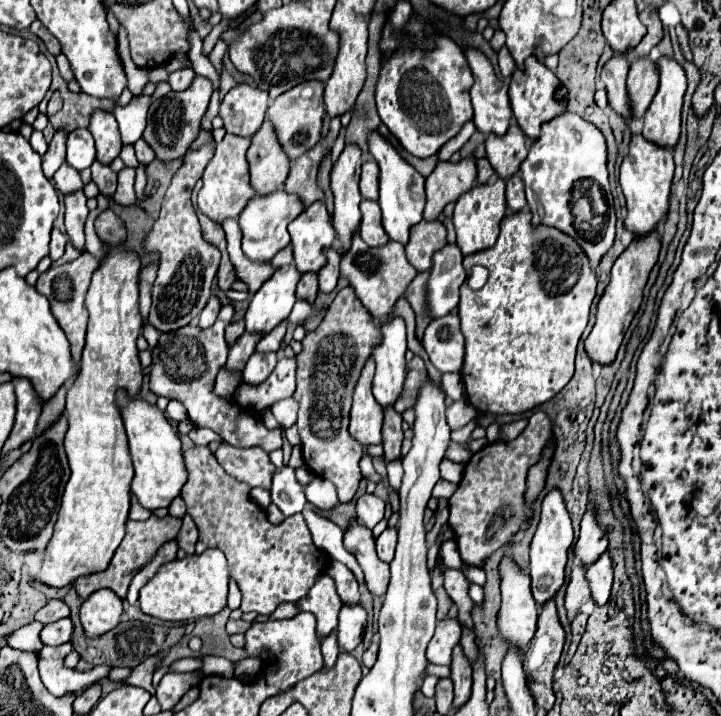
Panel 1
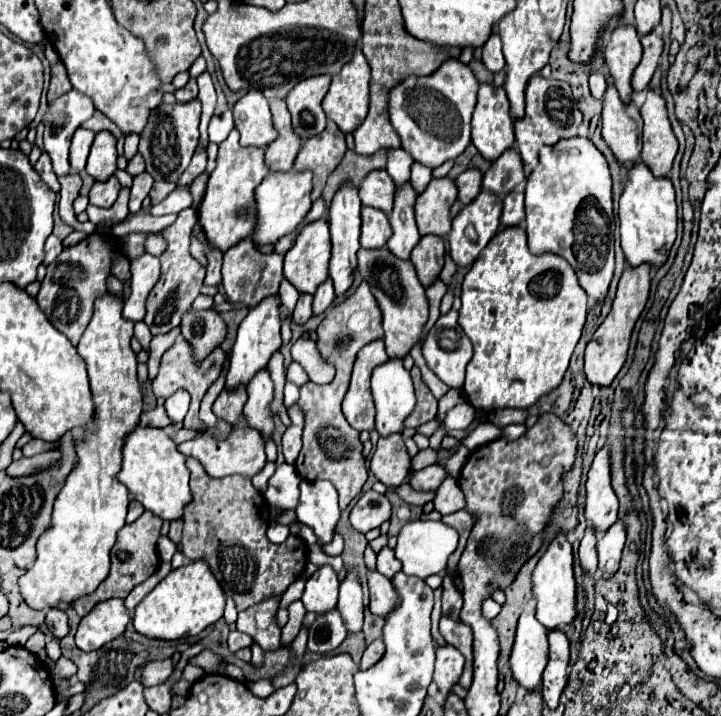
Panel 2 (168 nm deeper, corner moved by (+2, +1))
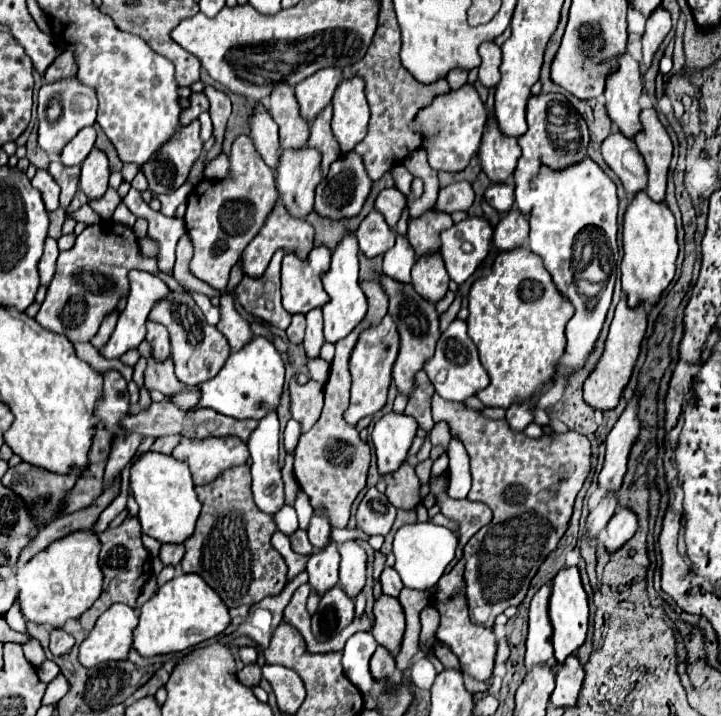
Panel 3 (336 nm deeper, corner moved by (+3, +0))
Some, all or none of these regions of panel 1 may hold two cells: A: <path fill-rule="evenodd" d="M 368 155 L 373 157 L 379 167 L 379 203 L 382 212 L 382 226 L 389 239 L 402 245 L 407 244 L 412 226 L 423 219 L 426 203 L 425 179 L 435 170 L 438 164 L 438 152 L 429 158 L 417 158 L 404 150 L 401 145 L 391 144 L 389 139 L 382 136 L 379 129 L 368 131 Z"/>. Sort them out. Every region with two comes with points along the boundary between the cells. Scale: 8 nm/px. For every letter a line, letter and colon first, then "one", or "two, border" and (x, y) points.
A: two, border (396, 146), (396, 151), (425, 178)

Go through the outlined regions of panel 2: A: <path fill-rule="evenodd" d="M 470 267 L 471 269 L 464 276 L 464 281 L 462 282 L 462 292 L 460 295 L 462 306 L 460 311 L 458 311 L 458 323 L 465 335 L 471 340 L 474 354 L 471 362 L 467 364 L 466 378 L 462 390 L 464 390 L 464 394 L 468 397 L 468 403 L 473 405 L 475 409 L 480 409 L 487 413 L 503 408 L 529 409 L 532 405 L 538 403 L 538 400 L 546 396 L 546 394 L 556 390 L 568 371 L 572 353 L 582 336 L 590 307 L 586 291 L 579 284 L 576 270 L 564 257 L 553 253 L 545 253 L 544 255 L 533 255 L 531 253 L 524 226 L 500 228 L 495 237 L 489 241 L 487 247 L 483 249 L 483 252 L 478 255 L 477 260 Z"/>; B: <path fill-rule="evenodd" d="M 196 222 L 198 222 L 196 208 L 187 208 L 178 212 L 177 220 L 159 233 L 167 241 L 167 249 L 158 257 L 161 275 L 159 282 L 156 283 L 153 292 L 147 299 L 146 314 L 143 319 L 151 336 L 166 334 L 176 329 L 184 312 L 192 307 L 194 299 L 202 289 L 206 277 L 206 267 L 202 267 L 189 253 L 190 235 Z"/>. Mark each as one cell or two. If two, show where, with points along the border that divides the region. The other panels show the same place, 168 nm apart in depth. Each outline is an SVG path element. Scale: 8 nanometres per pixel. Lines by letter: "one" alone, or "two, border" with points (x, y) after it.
A: one
B: one

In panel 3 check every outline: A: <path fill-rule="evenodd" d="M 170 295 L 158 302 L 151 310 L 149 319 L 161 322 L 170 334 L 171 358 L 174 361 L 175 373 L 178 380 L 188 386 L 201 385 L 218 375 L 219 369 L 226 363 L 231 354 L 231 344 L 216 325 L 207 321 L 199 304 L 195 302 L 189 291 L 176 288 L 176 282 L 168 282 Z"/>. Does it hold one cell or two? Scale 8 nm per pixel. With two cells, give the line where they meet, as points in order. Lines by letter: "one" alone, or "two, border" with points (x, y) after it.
A: one

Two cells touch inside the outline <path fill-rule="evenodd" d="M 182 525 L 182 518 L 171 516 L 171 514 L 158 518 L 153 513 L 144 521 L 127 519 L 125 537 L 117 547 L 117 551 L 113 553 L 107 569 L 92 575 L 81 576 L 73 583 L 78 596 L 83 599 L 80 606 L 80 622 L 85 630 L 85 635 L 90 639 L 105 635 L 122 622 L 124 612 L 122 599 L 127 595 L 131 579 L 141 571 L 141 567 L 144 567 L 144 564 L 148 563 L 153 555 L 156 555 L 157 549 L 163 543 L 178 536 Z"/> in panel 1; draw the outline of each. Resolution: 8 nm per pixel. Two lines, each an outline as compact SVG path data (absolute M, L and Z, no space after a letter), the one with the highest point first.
M153 513L150 518L144 521L127 519L127 523L125 523L125 537L123 537L121 544L117 547L117 551L113 553L107 569L93 573L92 575L81 576L73 583L78 596L82 599L88 599L93 592L100 588L107 588L115 592L115 594L120 595L120 598L125 598L133 576L141 571L141 567L144 567L144 564L148 563L148 560L152 559L153 555L156 555L157 549L163 543L178 536L182 525L182 518L171 516L171 514L167 514L163 518L158 518Z
M100 588L83 599L80 622L90 639L105 635L122 622L122 598L107 588Z

